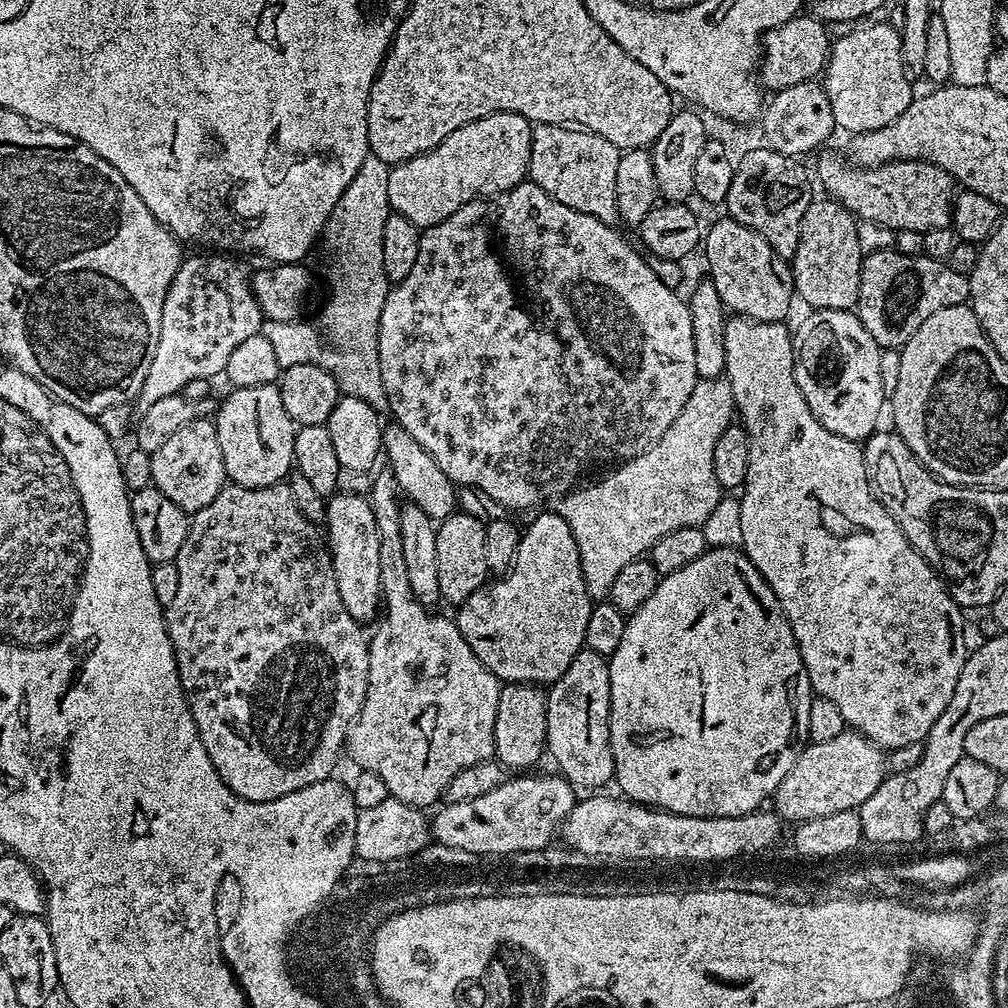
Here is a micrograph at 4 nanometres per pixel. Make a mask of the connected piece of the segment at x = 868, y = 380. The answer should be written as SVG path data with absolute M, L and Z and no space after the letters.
M812 310L794 328L794 374L806 406L826 430L847 440L863 442L877 431L880 411L885 411L886 397L882 378L878 378L878 362L882 351L870 338L859 315L849 310Z

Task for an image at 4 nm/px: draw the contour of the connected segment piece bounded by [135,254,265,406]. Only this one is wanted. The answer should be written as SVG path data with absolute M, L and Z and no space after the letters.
M227 255L181 259L178 274L166 290L166 302L162 302L158 350L154 350L154 362L150 362L146 382L142 382L144 396L136 396L140 404L152 406L162 398L183 393L186 382L219 377L232 351L259 333L265 319L252 293L250 268L239 264L235 255Z

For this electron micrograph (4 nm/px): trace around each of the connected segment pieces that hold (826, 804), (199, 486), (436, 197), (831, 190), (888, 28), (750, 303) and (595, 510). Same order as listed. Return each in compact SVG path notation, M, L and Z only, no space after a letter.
M845 730L838 734L838 738L830 738L830 742L809 743L805 747L786 778L782 778L782 782L776 787L774 811L781 821L799 822L810 818L823 818L826 814L842 814L842 810L859 810L862 802L866 802L866 798L870 798L870 794L878 790L885 775L885 753L859 732Z
M194 419L175 430L162 446L152 453L152 484L170 502L174 502L184 512L194 514L202 510L224 489L226 477L222 450L218 446L218 434L211 419Z
M495 112L458 126L458 130L446 134L446 138L442 138L442 142L438 142L438 146L429 152L418 154L401 164L391 165L388 173L389 209L395 215L410 218L416 228L423 230L450 218L454 210L466 206L472 200L509 192L514 186L525 183L529 175L532 129L532 121L513 112Z
M824 150L819 153L815 157L816 160L816 172L814 168L814 176L818 181L820 179L820 184L825 188L827 195L831 197L831 199L835 200L837 204L843 206L843 208L847 208L849 212L855 214L861 221L867 222L869 224L881 224L881 226L886 230L902 230L902 231L918 231L921 233L929 232L930 230L934 230L935 228L946 228L949 227L952 223L952 202L954 199L954 191L952 192L952 188L954 189L954 181L950 174L946 174L946 170L942 170L938 166L934 166L933 164L928 164L924 160L892 160L888 164L879 164L878 166L874 166L873 168L861 168L857 167L857 165L849 162L843 155L835 156L834 153L828 152L829 150Z
M887 22L867 24L853 27L856 28L853 32L831 41L828 63L822 73L830 110L834 110L834 122L841 133L882 130L882 126L890 126L890 122L897 120L914 99L913 81L902 66L899 31Z
M731 218L707 225L702 236L702 251L708 259L708 273L722 298L725 309L740 318L758 322L780 322L792 308L794 289L789 261L772 249L754 230Z
M697 379L682 414L678 414L670 430L662 434L657 444L634 459L623 461L612 470L617 472L610 473L605 480L589 488L577 487L555 501L554 511L564 519L566 526L570 526L570 534L574 534L574 542L578 542L582 578L586 582L588 597L593 602L607 601L610 586L614 586L614 578L618 578L619 572L625 566L630 566L630 562L651 553L658 538L670 534L670 530L701 527L706 518L710 518L714 506L718 506L722 498L720 483L718 478L714 478L714 445L718 442L718 434L722 434L722 430L733 423L735 412L734 394L727 379Z

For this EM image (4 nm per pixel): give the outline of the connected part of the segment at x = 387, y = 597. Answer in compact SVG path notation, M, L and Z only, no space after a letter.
M391 470L377 471L366 499L370 510L374 510L374 526L378 526L382 615L375 625L376 633L371 633L368 641L368 685L362 710L348 729L346 756L357 764L357 769L378 774L378 778L386 782L391 799L428 810L439 796L441 799L447 793L454 776L466 766L495 757L494 718L502 682L478 662L474 650L470 650L466 638L462 638L455 619L431 616L428 613L431 611L414 598L410 578L406 578L406 557L402 554L402 493L395 474Z

